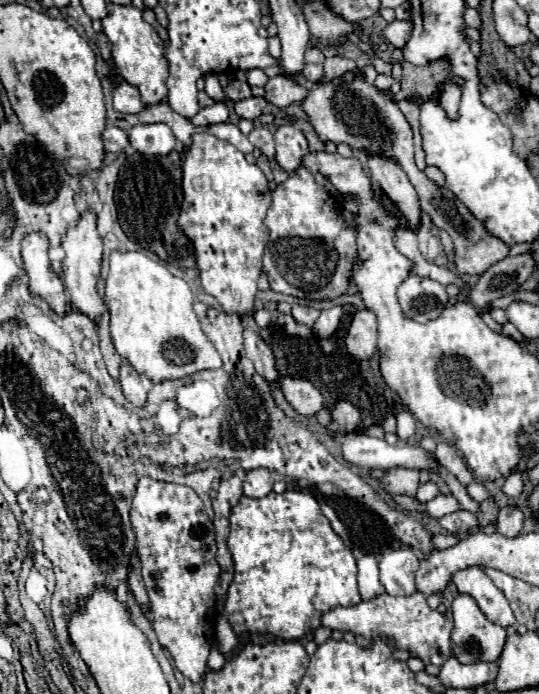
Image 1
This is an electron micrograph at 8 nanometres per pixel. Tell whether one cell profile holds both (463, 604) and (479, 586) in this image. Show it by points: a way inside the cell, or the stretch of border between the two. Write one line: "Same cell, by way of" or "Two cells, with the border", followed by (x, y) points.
Two cells, with the border (456, 593), (470, 595), (478, 604), (478, 607), (480, 607), (482, 613), (492, 623), (497, 623), (509, 630)

